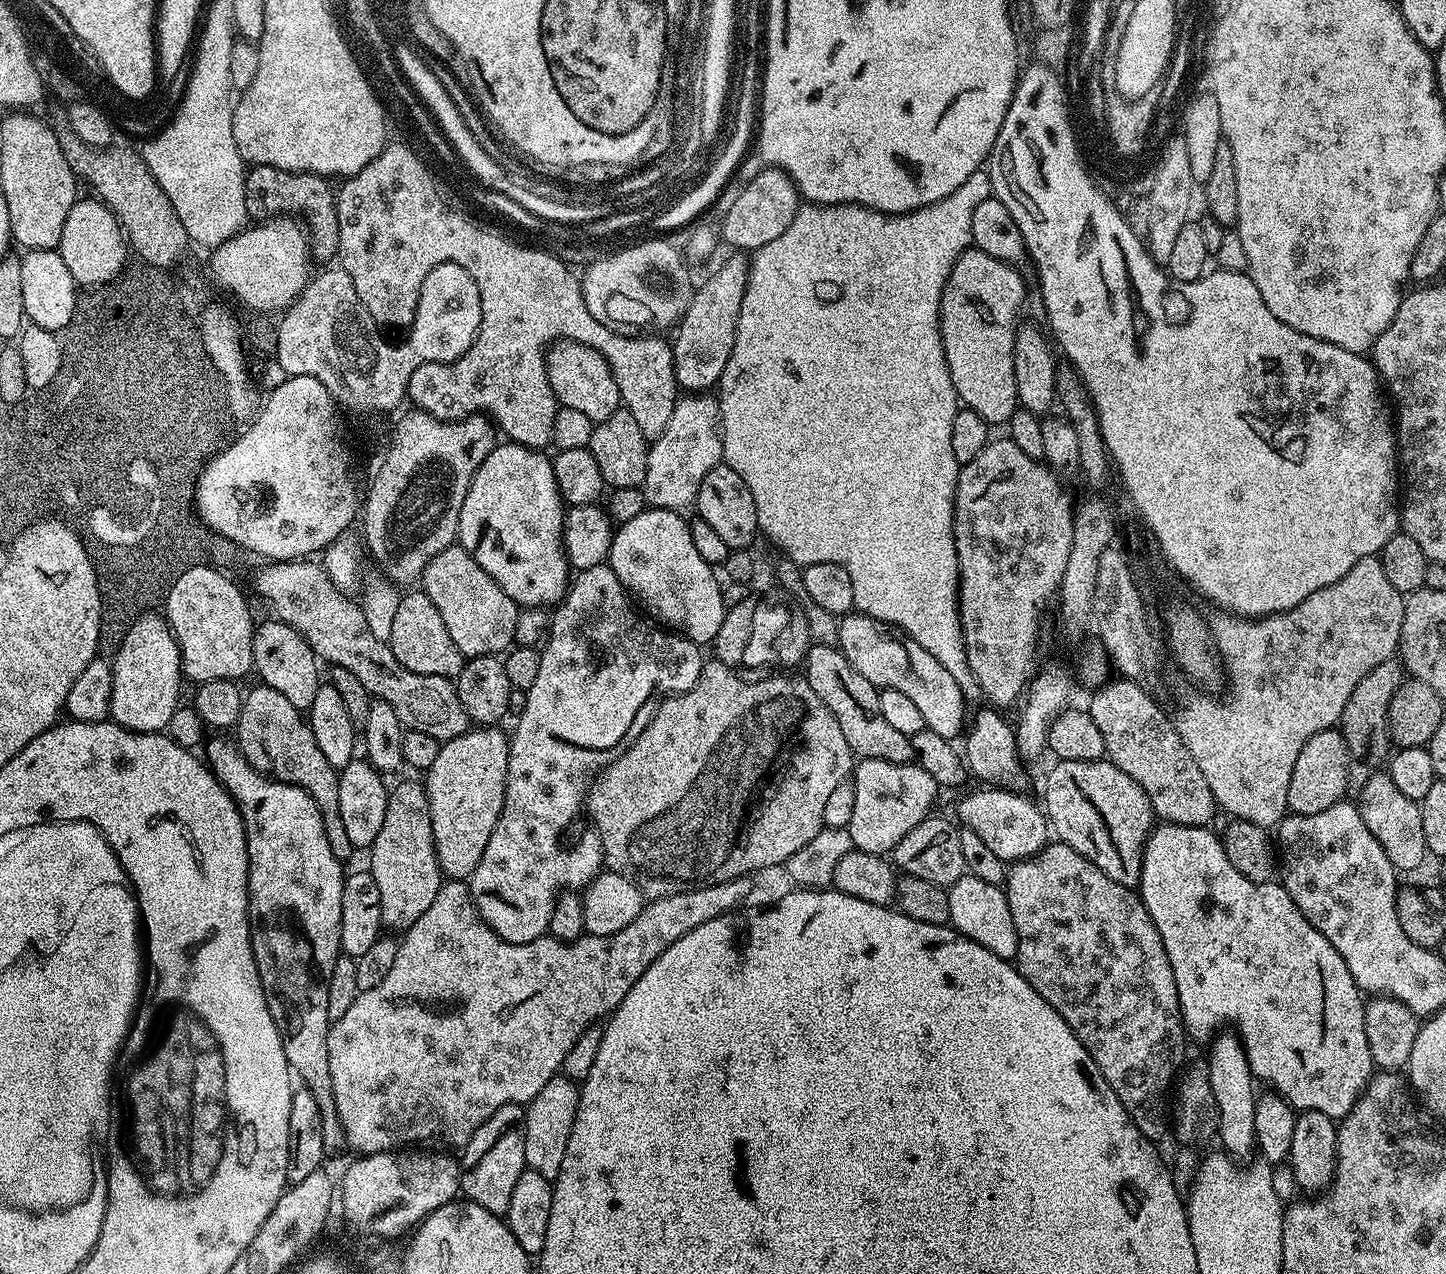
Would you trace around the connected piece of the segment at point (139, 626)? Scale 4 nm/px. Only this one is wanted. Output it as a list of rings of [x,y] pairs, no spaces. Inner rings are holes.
[[[149,610],[126,630],[122,646],[111,661],[113,694],[111,719],[129,732],[163,733],[181,703],[180,647],[163,615]]]

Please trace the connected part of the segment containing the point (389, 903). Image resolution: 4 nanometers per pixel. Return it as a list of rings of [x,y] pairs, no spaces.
[[[404,780],[389,791],[386,816],[382,830],[370,847],[372,865],[370,871],[378,885],[378,898],[382,906],[382,925],[403,933],[434,902],[442,883],[440,863],[436,857],[434,834],[428,809],[428,795],[424,784],[416,780]]]

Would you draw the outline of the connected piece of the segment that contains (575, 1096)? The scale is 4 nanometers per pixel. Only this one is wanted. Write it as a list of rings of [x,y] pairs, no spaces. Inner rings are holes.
[[[557,1074],[538,1090],[538,1094],[524,1108],[526,1126],[527,1171],[542,1174],[542,1178],[555,1182],[562,1170],[562,1158],[566,1158],[566,1146],[570,1142],[570,1130],[574,1130],[574,1118],[578,1114],[580,1089],[577,1081]]]

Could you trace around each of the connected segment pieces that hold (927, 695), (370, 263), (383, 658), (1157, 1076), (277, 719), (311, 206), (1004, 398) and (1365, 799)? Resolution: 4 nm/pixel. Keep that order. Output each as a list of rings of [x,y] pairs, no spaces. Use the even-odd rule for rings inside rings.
[[[853,610],[847,616],[839,617],[838,621],[837,645],[840,652],[850,662],[850,666],[854,666],[854,670],[866,678],[866,682],[870,682],[877,690],[889,688],[906,694],[906,698],[912,699],[915,708],[922,714],[927,731],[951,741],[955,741],[965,731],[964,692],[958,682],[954,682],[950,670],[946,670],[946,666],[942,666],[934,654],[922,650],[918,642],[894,634],[893,629],[881,620],[861,612]]]
[[[414,168],[414,176],[408,174],[408,180],[402,182],[400,188],[396,188],[396,196],[394,196],[394,204],[392,204],[392,210],[388,212],[388,208],[384,206],[384,222],[382,224],[376,224],[376,240],[374,240],[374,246],[366,246],[366,254],[362,254],[362,260],[338,260],[339,267],[342,267],[350,274],[350,282],[354,282],[354,290],[358,290],[358,298],[362,298],[362,306],[366,306],[366,310],[370,314],[370,318],[376,320],[377,325],[388,328],[401,328],[402,330],[409,329],[411,327],[410,321],[408,321],[408,300],[402,300],[402,288],[408,288],[408,252],[410,250],[428,250],[430,254],[428,256],[436,256],[436,246],[442,246],[446,242],[452,244],[456,242],[456,246],[460,246],[460,250],[456,252],[468,252],[470,254],[478,254],[478,256],[472,256],[472,268],[468,271],[469,274],[482,274],[482,270],[474,270],[474,258],[478,258],[480,262],[484,262],[484,276],[488,272],[488,280],[480,280],[476,283],[478,288],[478,298],[482,302],[482,322],[480,323],[480,329],[476,335],[476,340],[471,344],[469,348],[466,348],[461,356],[449,359],[449,364],[445,362],[429,362],[418,366],[418,370],[414,370],[414,374],[410,378],[408,383],[408,395],[409,401],[413,400],[415,407],[419,411],[427,412],[429,416],[438,418],[445,422],[455,422],[457,420],[464,420],[467,416],[474,416],[477,413],[483,414],[496,425],[497,429],[501,433],[504,432],[509,441],[514,444],[521,444],[527,448],[534,448],[537,450],[544,450],[552,444],[552,435],[554,434],[554,426],[556,425],[556,410],[557,402],[554,390],[550,386],[550,378],[548,377],[548,369],[546,367],[546,349],[553,342],[557,340],[573,340],[574,342],[582,342],[586,346],[590,346],[594,350],[598,350],[598,354],[602,354],[606,358],[606,362],[610,366],[610,370],[614,374],[614,382],[618,382],[618,390],[620,391],[620,399],[623,407],[630,410],[630,414],[634,414],[634,419],[638,421],[638,426],[642,430],[642,434],[650,442],[662,438],[662,430],[666,430],[666,422],[670,422],[670,414],[674,414],[674,406],[678,399],[678,385],[676,383],[676,375],[674,374],[674,358],[672,357],[672,345],[666,339],[659,340],[659,335],[656,334],[625,334],[620,330],[613,330],[609,325],[598,322],[594,318],[594,314],[590,314],[590,310],[586,310],[586,302],[582,298],[582,290],[580,289],[580,280],[567,268],[567,263],[564,260],[558,258],[550,258],[550,254],[543,247],[539,248],[520,248],[512,244],[508,240],[503,240],[500,236],[495,236],[492,232],[487,232],[484,228],[479,228],[476,224],[471,224],[467,215],[463,217],[454,216],[451,211],[446,211],[443,204],[439,204],[437,196],[432,188],[432,181],[428,178],[428,173],[424,172],[422,168]]]
[[[290,560],[270,562],[256,572],[252,584],[272,607],[271,615],[297,628],[306,643],[325,665],[350,670],[366,686],[369,697],[385,700],[407,730],[422,730],[440,741],[458,738],[467,732],[470,721],[449,677],[414,674],[394,658],[388,641],[379,641],[368,629],[365,609],[351,600],[349,593],[337,586],[319,563]]]
[[[1059,842],[1045,844],[1044,849],[1037,856],[1029,856],[1027,860],[1015,861],[1006,872],[1006,891],[1010,906],[1010,918],[1014,918],[1014,930],[1018,930],[1018,950],[1014,961],[1016,969],[1020,971],[1022,978],[1026,978],[1026,982],[1030,982],[1030,986],[1034,986],[1034,990],[1038,990],[1038,994],[1042,994],[1042,998],[1046,998],[1046,1002],[1050,1002],[1050,1006],[1054,1006],[1054,1010],[1058,1010],[1058,1014],[1062,1014],[1066,1026],[1070,1026],[1070,1030],[1074,1030],[1078,1042],[1082,1042],[1082,1046],[1086,1046],[1090,1058],[1094,1058],[1098,1070],[1102,1070],[1102,1078],[1106,1078],[1106,1082],[1110,1082],[1110,1090],[1114,1090],[1114,1094],[1118,1094],[1118,1102],[1122,1102],[1122,1106],[1126,1106],[1126,1114],[1130,1114],[1134,1126],[1138,1126],[1138,1130],[1142,1130],[1142,1134],[1147,1140],[1160,1142],[1164,1131],[1167,1133],[1170,1128],[1168,1095],[1174,1084],[1172,1059],[1176,1056],[1175,1048],[1179,1046],[1180,1039],[1185,1039],[1186,1033],[1184,1020],[1180,1017],[1178,986],[1174,986],[1174,970],[1170,970],[1170,958],[1166,954],[1166,946],[1162,946],[1162,938],[1158,934],[1143,900],[1133,889],[1114,882],[1114,878],[1106,878],[1106,874],[1102,874],[1102,870],[1098,870],[1094,861],[1078,854],[1078,850],[1074,850],[1068,844]]]
[[[260,684],[255,687],[249,692],[247,689],[244,696],[240,720],[234,729],[235,743],[250,764],[264,775],[281,780],[284,784],[296,784],[308,791],[324,815],[324,829],[330,850],[334,850],[340,861],[347,861],[347,856],[353,854],[354,847],[342,826],[342,818],[339,817],[338,769],[330,766],[322,750],[318,750],[318,742],[314,742],[314,734],[301,709],[290,706],[290,701],[270,686]]]
[[[257,164],[249,167],[244,173],[244,189],[246,190],[245,210],[247,215],[256,222],[263,222],[273,218],[284,218],[289,214],[296,214],[292,212],[301,212],[308,219],[306,228],[310,233],[313,261],[320,262],[320,260],[328,260],[324,262],[332,262],[337,259],[340,247],[338,246],[336,197],[334,195],[334,188],[331,188],[328,184],[331,183],[325,177],[315,176],[313,172],[287,172],[286,170],[278,170],[274,166]]]
[[[970,246],[954,262],[950,278],[940,299],[940,333],[942,346],[946,350],[946,366],[950,366],[950,382],[954,382],[957,401],[963,407],[974,410],[989,426],[1007,425],[1008,420],[1018,411],[1016,383],[1014,382],[1014,342],[1016,332],[1008,325],[1012,304],[1004,296],[992,292],[992,288],[1020,288],[1024,280],[1020,277],[1019,267],[994,258],[975,246]]]
[[[1376,771],[1380,772],[1374,773],[1360,788],[1358,807],[1362,822],[1366,822],[1366,830],[1378,838],[1378,846],[1386,850],[1386,858],[1390,858],[1392,865],[1401,873],[1408,872],[1418,867],[1426,857],[1420,806],[1417,801],[1406,798],[1398,786],[1394,786],[1394,778],[1390,778],[1387,771]]]

